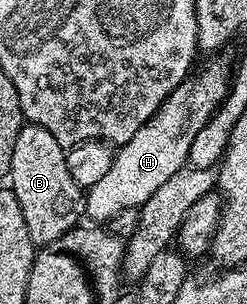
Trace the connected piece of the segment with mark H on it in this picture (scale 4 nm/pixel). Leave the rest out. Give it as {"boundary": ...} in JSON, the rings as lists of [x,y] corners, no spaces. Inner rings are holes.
{"boundary":[[[209,62],[202,70],[194,69],[190,77],[184,78],[169,93],[167,100],[163,100],[163,104],[154,112],[151,120],[147,120],[147,124],[143,124],[143,128],[139,128],[139,132],[135,132],[135,136],[131,136],[131,140],[120,143],[116,147],[111,168],[107,168],[107,173],[94,186],[88,187],[85,194],[85,214],[93,217],[90,219],[94,223],[105,224],[119,212],[123,212],[127,208],[140,208],[144,202],[151,200],[153,193],[170,176],[175,176],[175,172],[179,172],[186,166],[191,152],[191,143],[195,141],[199,128],[203,128],[203,124],[207,124],[213,119],[213,114],[221,106],[222,100],[229,95],[230,85],[230,67],[228,70],[221,62]]]}

